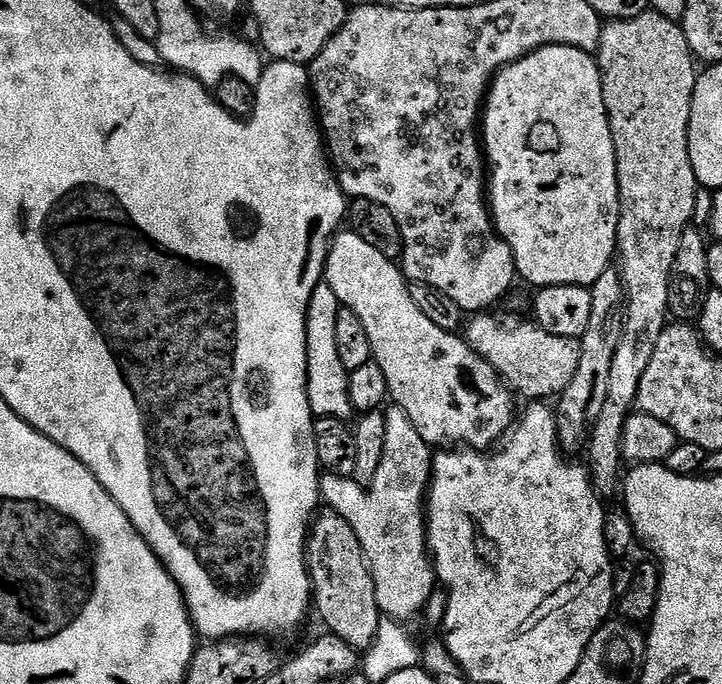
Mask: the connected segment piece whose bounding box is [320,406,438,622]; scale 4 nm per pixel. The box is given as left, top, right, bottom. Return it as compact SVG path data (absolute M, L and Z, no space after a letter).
M389 407L384 412L386 418L386 450L382 450L382 466L378 466L378 474L374 474L371 484L360 484L357 480L343 476L325 475L320 482L320 495L323 503L331 511L342 514L354 534L358 534L358 542L362 542L362 550L368 559L368 569L374 578L374 594L378 594L378 606L385 617L399 622L409 622L416 615L425 611L433 591L438 587L436 570L432 567L432 557L428 550L428 526L426 523L426 501L428 486L432 483L433 449L414 430L414 422L400 408Z

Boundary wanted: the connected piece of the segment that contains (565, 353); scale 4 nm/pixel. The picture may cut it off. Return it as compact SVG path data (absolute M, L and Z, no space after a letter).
M480 314L467 321L466 339L473 352L479 354L500 375L501 380L517 397L525 396L525 401L528 402L548 402L559 398L578 371L578 358L582 358L580 341L574 338L558 338L558 334L546 334L546 330L542 330L531 319L508 320L503 324L498 317L488 315L492 314Z

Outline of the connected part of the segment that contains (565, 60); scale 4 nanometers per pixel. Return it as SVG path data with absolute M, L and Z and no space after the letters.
M551 44L531 52L512 64L506 64L496 73L488 90L482 109L482 151L486 157L490 175L486 180L486 195L496 232L504 238L514 254L516 271L521 281L533 284L539 290L550 286L591 286L607 268L613 267L616 251L616 235L620 221L620 191L618 190L618 170L614 154L614 138L610 134L610 122L606 114L606 102L602 94L600 66L597 57L591 52L583 52L570 46Z

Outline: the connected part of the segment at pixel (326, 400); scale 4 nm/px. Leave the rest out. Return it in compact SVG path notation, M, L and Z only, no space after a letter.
M326 283L314 290L310 298L310 306L306 314L306 362L308 363L308 397L313 417L329 416L345 422L351 421L354 409L350 402L350 373L342 366L342 358L338 354L338 314L341 306L338 294L330 290Z

